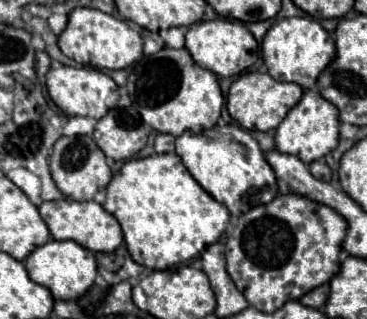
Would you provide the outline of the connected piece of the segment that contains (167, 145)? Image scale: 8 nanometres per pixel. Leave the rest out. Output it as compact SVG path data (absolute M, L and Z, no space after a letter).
M156 133L156 143L154 149L156 153L174 153L174 135L166 135L166 133Z

